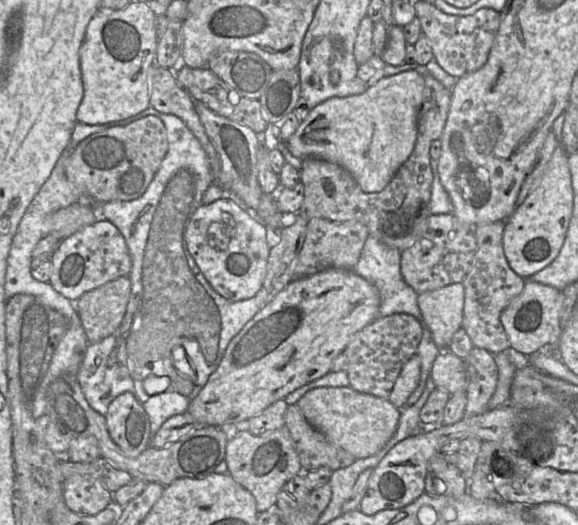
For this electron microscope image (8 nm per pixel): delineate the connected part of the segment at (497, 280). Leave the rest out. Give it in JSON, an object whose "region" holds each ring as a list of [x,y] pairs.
{"region":[[[506,222],[481,223],[475,227],[477,250],[472,266],[462,281],[465,287],[462,328],[476,348],[491,354],[500,353],[510,347],[501,322],[501,314],[509,302],[520,294],[526,279],[517,275],[509,266],[503,249],[503,234]]]}

